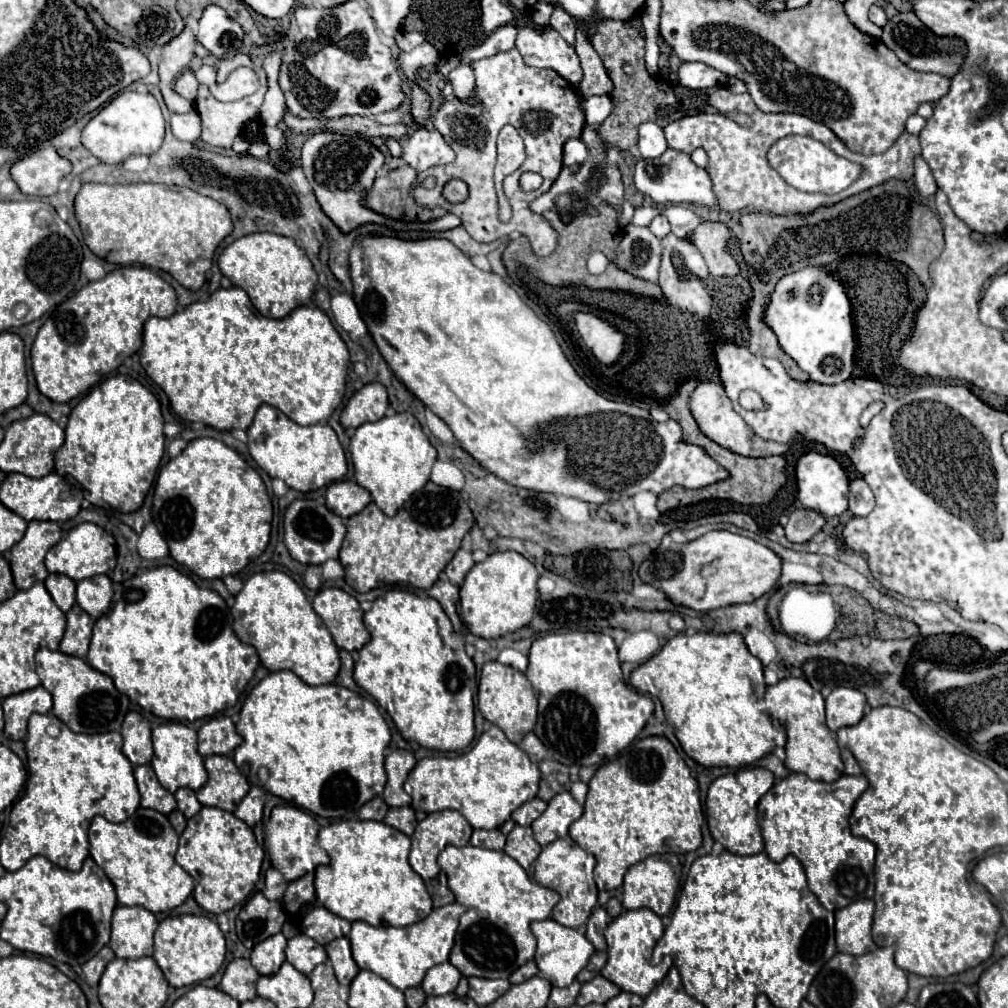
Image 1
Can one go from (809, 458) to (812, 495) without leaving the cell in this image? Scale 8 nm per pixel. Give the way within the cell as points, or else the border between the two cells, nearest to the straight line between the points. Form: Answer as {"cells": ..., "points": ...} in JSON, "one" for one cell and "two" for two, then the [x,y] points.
{"cells":"one","points":[[816,475]]}

